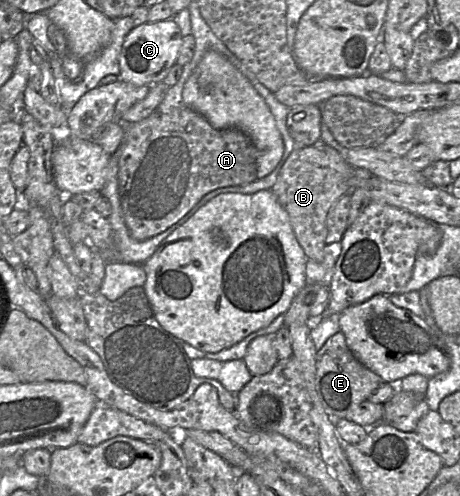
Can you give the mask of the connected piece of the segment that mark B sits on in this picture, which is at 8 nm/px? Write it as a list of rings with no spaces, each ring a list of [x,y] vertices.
[[[295,148],[285,161],[275,184],[270,189],[280,205],[287,211],[296,238],[309,259],[323,262],[327,246],[327,217],[340,197],[350,194],[358,187],[358,180],[369,179],[373,174],[364,168],[352,167],[351,178],[344,178],[329,167],[319,167],[300,158]]]

